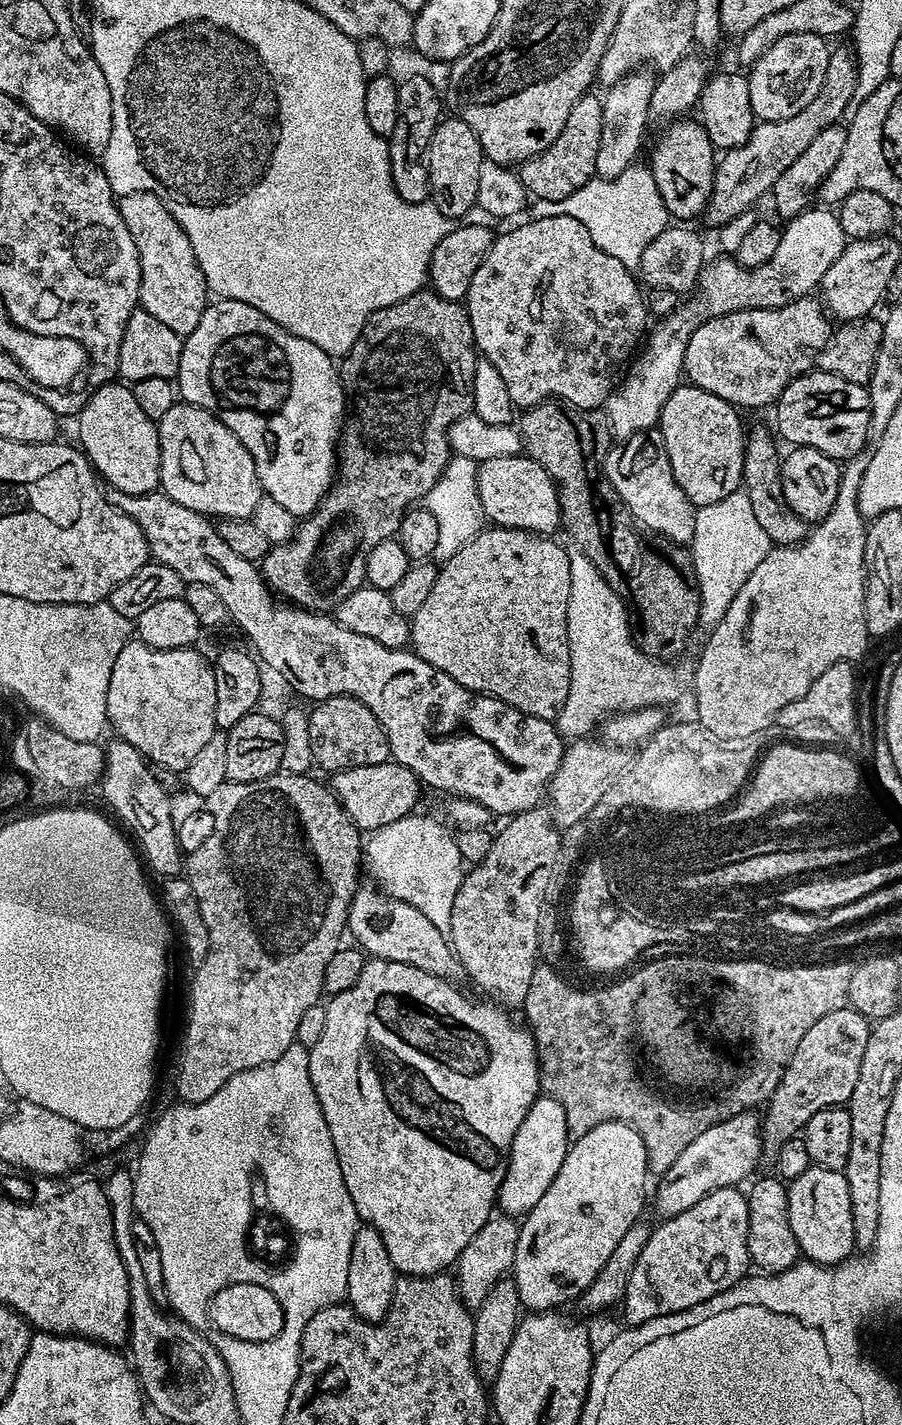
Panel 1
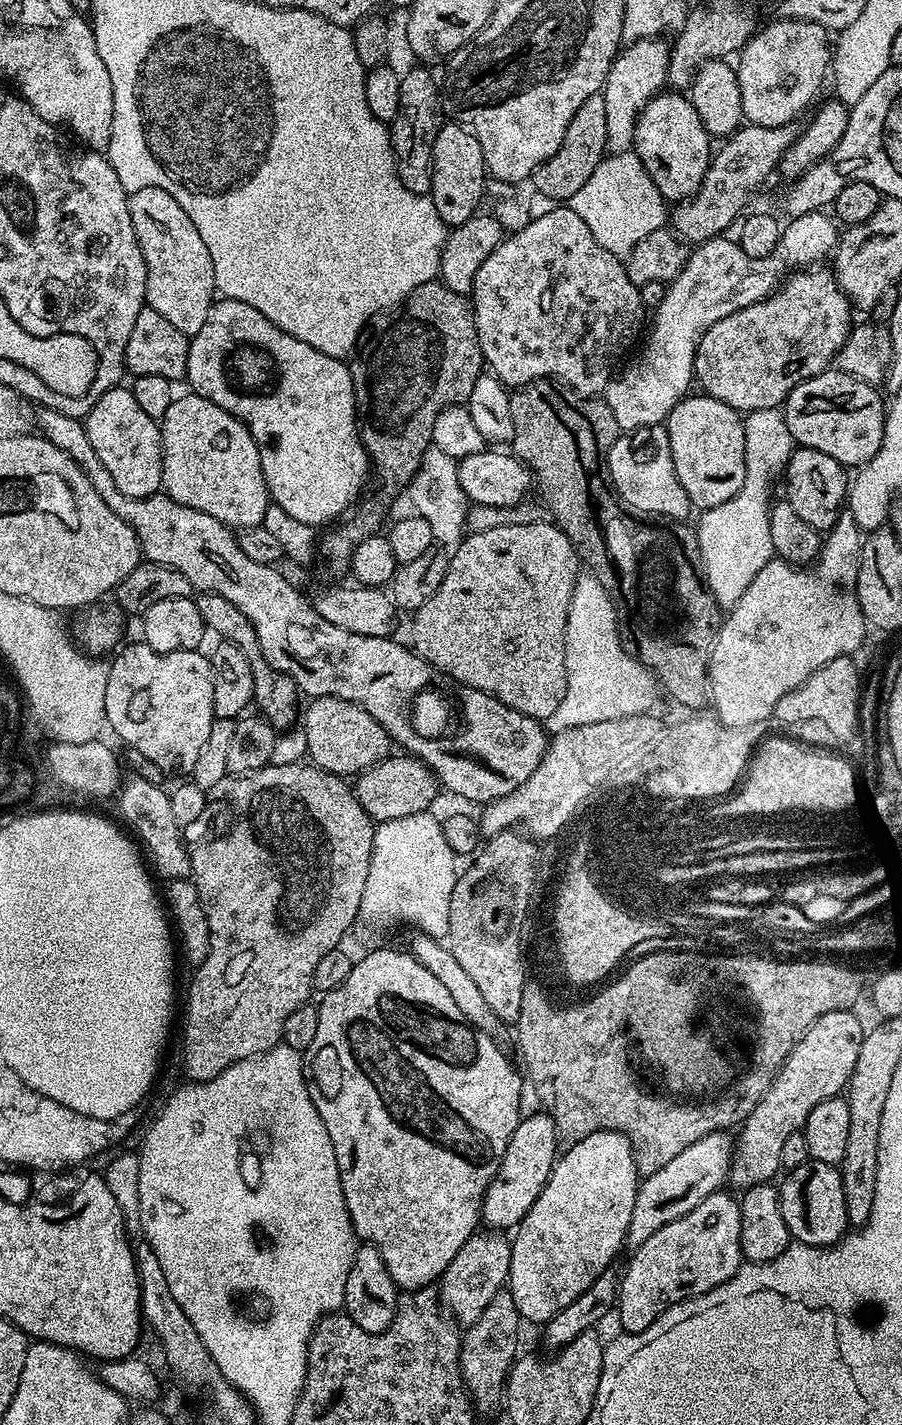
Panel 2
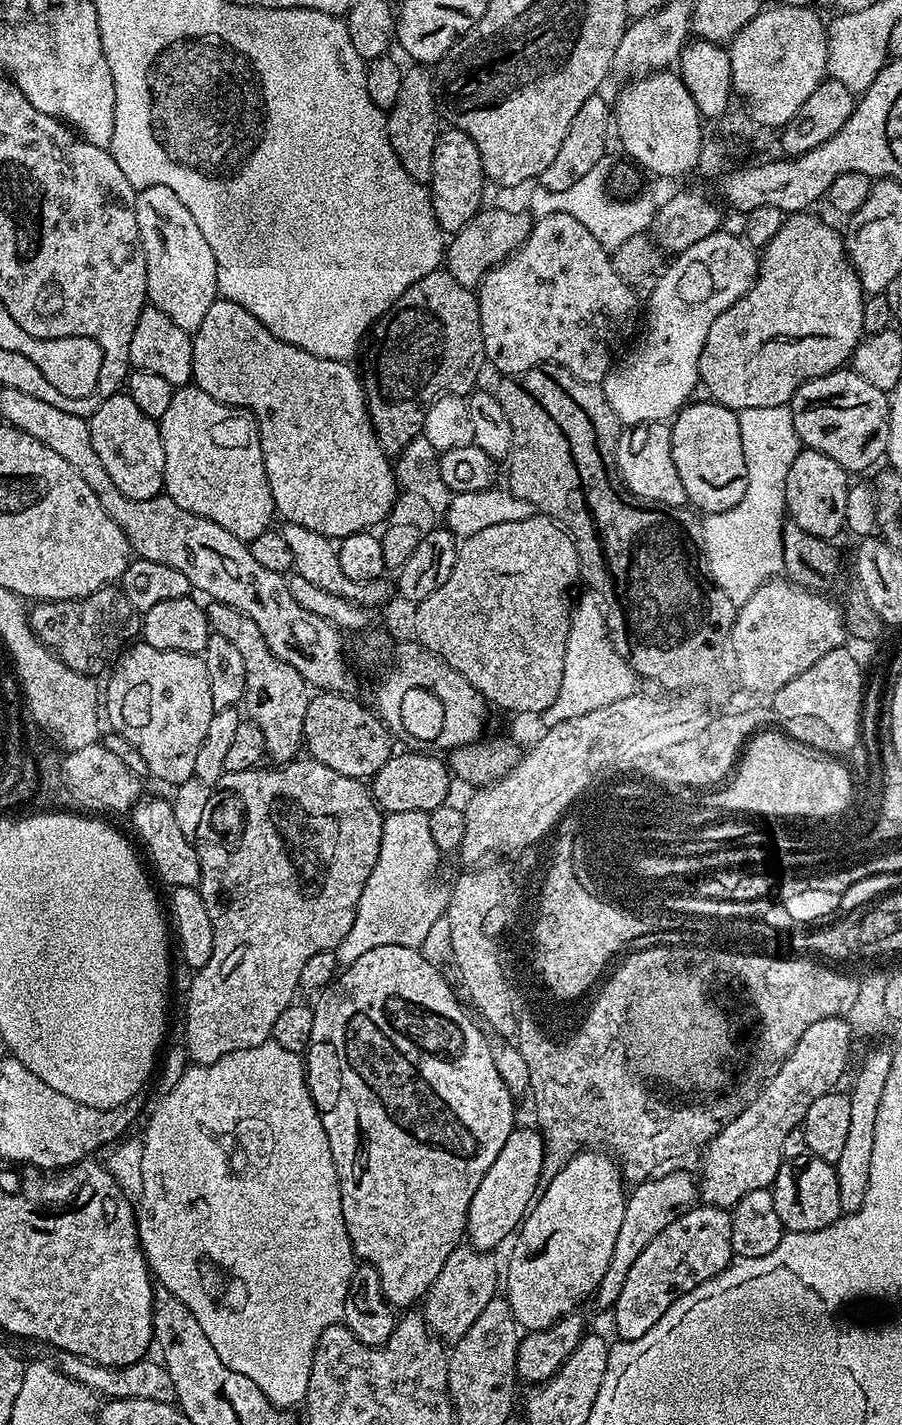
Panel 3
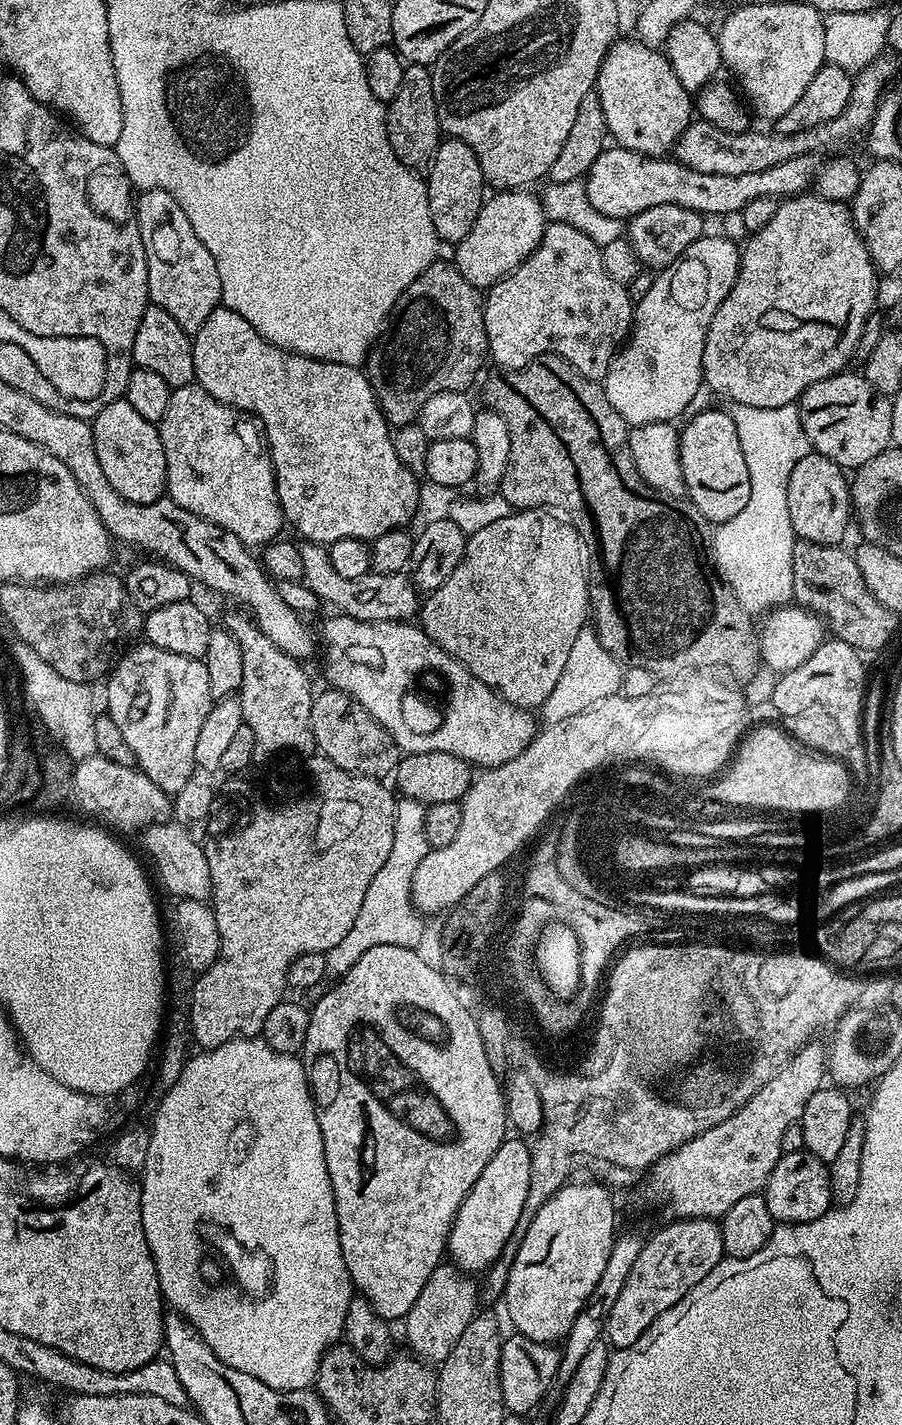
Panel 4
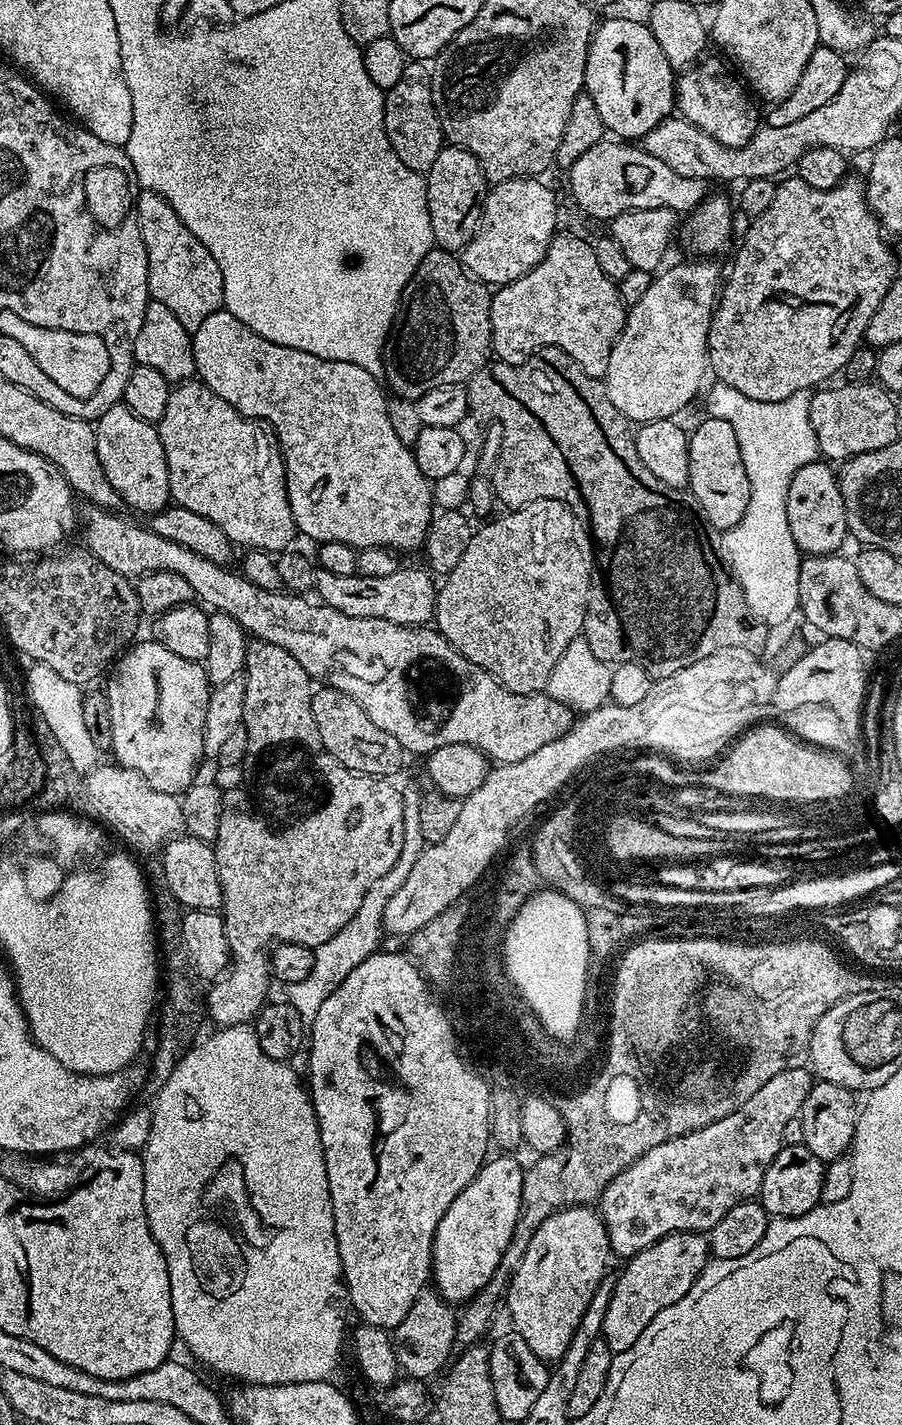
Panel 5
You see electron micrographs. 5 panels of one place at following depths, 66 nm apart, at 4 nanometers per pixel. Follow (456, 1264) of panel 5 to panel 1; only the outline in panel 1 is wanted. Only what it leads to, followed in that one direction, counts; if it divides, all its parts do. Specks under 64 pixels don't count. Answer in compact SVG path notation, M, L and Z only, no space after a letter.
M547 1094L537 1096L526 1118L522 1118L518 1134L514 1134L514 1142L508 1155L506 1178L502 1178L498 1197L499 1211L513 1218L520 1218L534 1206L538 1206L538 1198L542 1198L542 1194L550 1190L550 1182L554 1182L569 1147L566 1110L562 1108L562 1102Z

